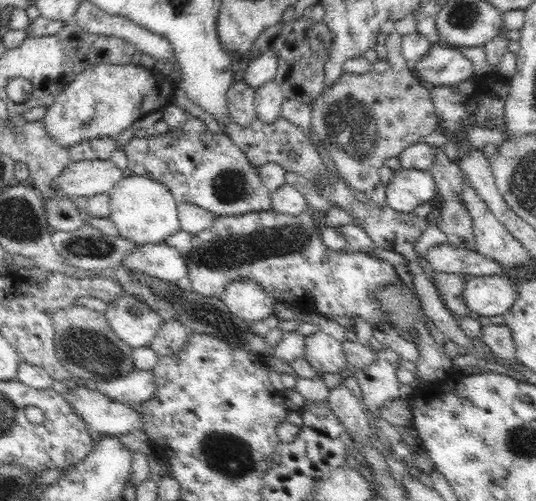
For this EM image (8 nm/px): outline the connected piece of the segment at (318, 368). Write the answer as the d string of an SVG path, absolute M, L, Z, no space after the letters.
M323 331L305 336L303 357L321 377L323 373L347 374L347 358L341 342Z

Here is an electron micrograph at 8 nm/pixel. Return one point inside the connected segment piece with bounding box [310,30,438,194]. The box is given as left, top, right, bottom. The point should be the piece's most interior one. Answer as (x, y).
(363, 119)

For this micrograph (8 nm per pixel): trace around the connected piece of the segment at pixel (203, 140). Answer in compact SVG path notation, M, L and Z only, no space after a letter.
M198 117L187 118L179 127L169 127L169 129L165 133L158 133L157 136L150 135L142 138L133 137L122 148L127 154L127 168L130 168L130 170L134 172L134 175L150 178L155 182L160 182L164 186L167 186L167 188L170 189L170 192L173 194L173 197L175 198L175 201L177 203L192 203L196 206L199 206L200 208L209 210L216 216L237 215L246 214L249 212L273 210L271 205L271 192L266 188L266 186L264 186L264 183L261 182L261 177L257 172L257 167L253 167L250 164L250 161L247 159L247 156L244 154L244 152L240 150L240 147L238 147L238 145L232 142L232 139L230 139L230 137L226 133L224 133L222 130L219 130L217 133L212 133L210 130L208 130L208 127L206 127L204 121L202 121L202 119L199 119Z

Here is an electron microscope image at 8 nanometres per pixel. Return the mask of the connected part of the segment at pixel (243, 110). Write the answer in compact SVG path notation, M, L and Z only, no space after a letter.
M244 80L233 81L226 94L226 106L230 118L245 127L256 119L254 106L255 90Z

